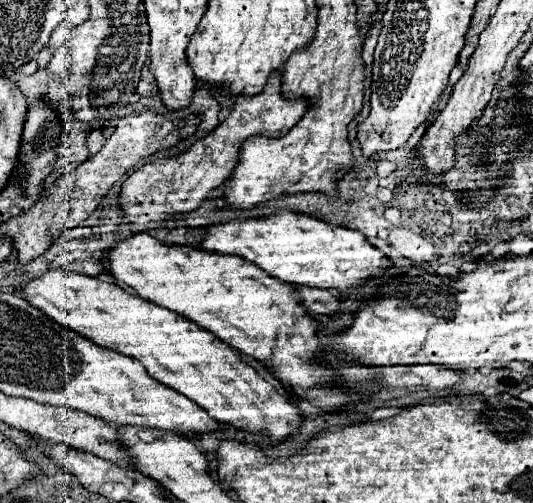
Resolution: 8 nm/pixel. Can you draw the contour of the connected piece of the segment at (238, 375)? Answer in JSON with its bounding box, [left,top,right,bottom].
[18,268,300,442]

